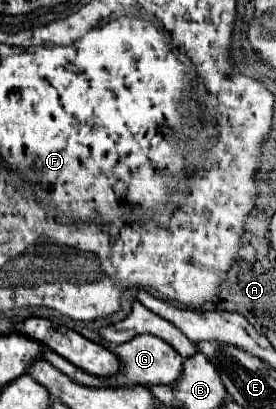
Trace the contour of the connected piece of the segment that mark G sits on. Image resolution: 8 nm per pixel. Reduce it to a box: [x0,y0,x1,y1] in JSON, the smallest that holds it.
[44,334,184,388]

